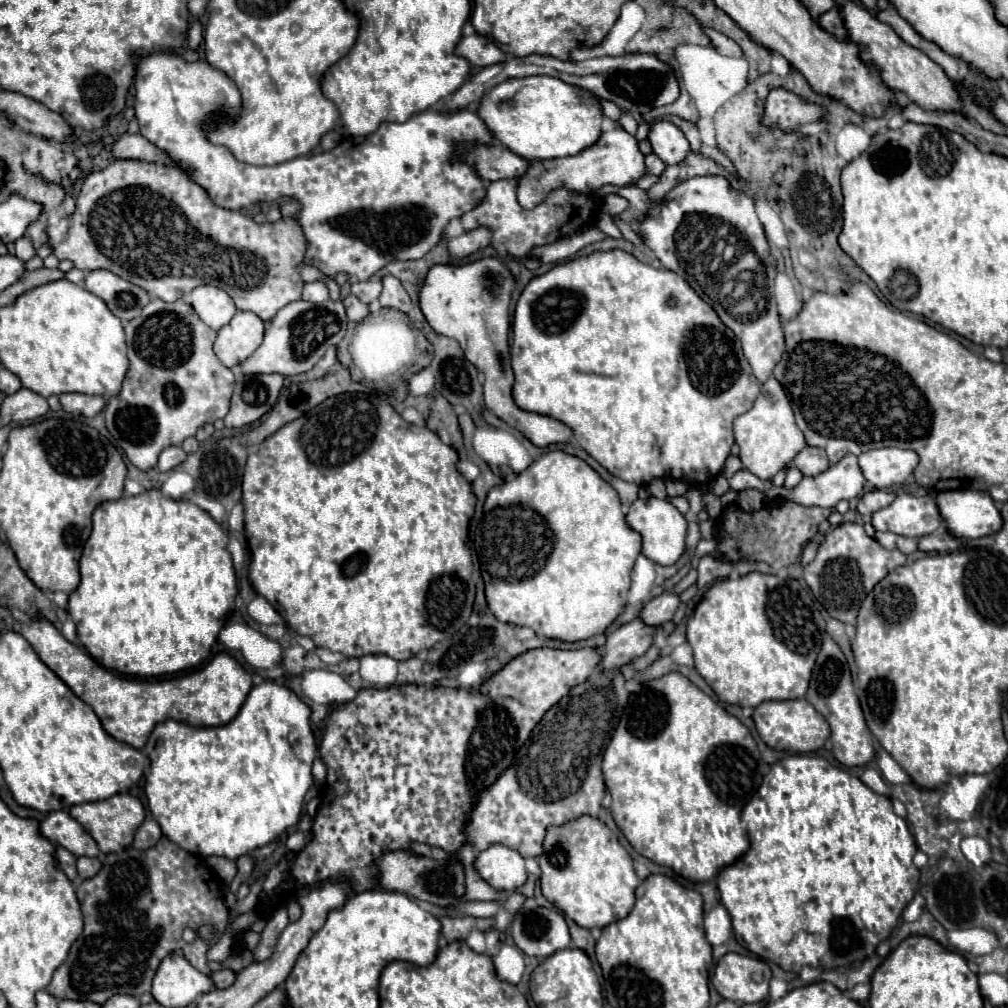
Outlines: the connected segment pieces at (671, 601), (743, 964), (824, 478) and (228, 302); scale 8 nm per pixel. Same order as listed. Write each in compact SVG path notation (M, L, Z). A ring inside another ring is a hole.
M663 592L643 606L639 618L647 626L661 626L673 618L677 606L679 606L679 598L669 592Z
M729 952L725 954L713 972L713 986L715 990L739 1004L751 1004L761 1002L769 996L769 980L771 980L771 968L755 956L743 956Z
M849 454L845 456L841 462L837 462L835 466L831 466L827 472L813 476L813 478L803 478L793 490L787 488L769 488L769 500L777 500L777 498L785 498L785 500L797 500L797 504L805 504L805 506L821 506L821 508L833 508L839 500L853 500L857 496L863 494L865 488L865 476L857 464L857 456Z
M197 286L193 292L187 294L187 302L213 330L219 330L221 326L229 324L229 320L237 312L233 298L225 290L215 286Z

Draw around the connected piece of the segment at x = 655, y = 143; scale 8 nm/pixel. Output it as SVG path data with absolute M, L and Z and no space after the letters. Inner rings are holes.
M655 120L653 124L649 124L649 142L653 152L665 164L677 164L689 152L689 142L685 134L669 120Z

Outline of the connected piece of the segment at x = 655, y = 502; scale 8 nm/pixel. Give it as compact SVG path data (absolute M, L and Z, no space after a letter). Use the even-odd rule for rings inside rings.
M637 498L627 512L627 524L643 536L643 554L661 566L673 566L681 554L685 552L685 532L687 532L687 520L685 516L667 500L659 498Z

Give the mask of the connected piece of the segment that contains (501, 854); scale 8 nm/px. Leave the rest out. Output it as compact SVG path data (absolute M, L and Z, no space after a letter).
M493 844L491 848L479 852L473 866L479 876L495 890L513 892L527 880L523 856L503 844Z

